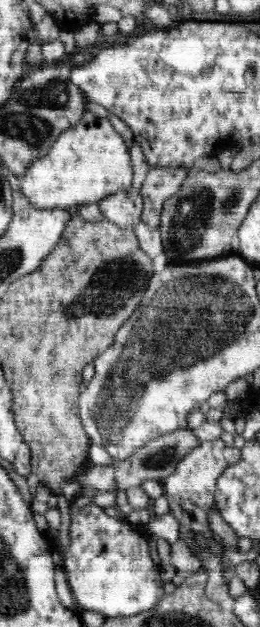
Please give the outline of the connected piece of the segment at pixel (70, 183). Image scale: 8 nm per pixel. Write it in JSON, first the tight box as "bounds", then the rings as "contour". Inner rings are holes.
{"bounds":[18,109,133,210],"contour":[[[88,109],[83,113],[83,117],[77,125],[61,133],[51,149],[43,157],[32,161],[18,178],[23,196],[33,206],[49,210],[72,209],[81,205],[98,204],[119,191],[133,189],[131,183],[133,170],[129,147],[126,147],[125,140],[111,125],[109,119],[99,118]]]}

